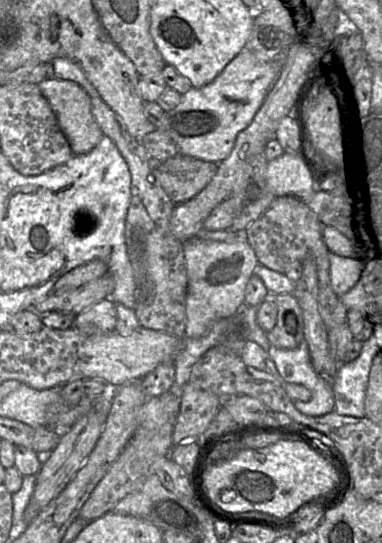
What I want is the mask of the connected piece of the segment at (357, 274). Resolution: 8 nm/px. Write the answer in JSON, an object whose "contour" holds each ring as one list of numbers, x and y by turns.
{"contour":[[329,253,329,273,333,291,338,297,348,292,359,280,366,268,361,260,349,260]]}

